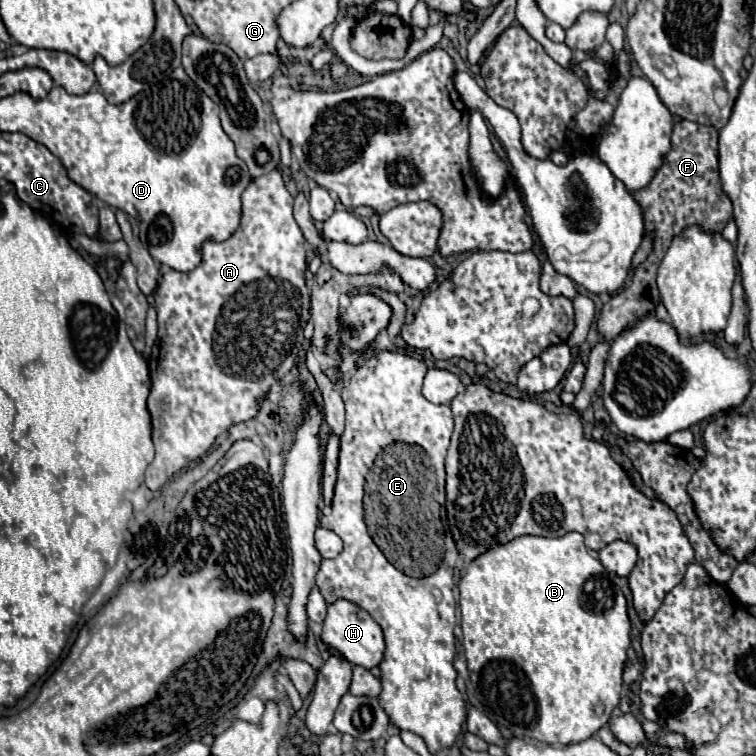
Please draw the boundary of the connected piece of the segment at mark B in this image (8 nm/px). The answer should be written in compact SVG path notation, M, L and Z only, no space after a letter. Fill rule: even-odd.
M569 532L561 538L543 538L543 536L521 536L511 540L509 544L495 546L487 550L485 554L477 556L469 566L467 574L459 582L461 590L461 626L463 626L463 646L465 646L465 656L467 656L467 666L469 666L469 678L475 688L477 700L485 706L487 716L501 728L505 734L515 734L523 738L533 738L545 744L577 744L591 734L595 734L599 728L607 724L613 710L621 702L621 690L623 690L623 670L627 662L627 648L631 646L631 622L627 616L627 598L617 588L607 570L599 560L589 556L583 536L579 532ZM595 702L605 702L605 716L597 718L593 714Z

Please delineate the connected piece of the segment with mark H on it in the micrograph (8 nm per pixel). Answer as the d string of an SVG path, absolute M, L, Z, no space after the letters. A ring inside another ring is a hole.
M337 600L335 604L327 606L327 618L323 622L321 638L331 648L339 650L339 654L345 656L355 666L375 668L383 662L383 648L385 648L383 630L379 628L379 624L375 624L375 620L371 620L367 612L363 612L363 608L359 608L349 600Z

